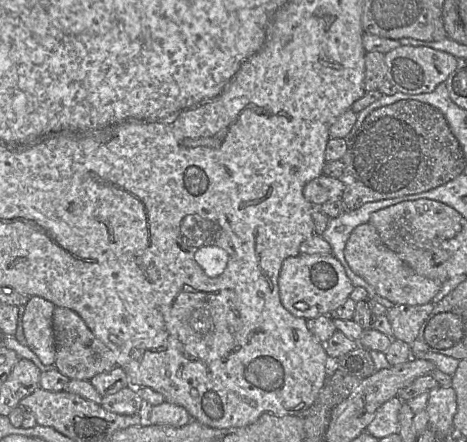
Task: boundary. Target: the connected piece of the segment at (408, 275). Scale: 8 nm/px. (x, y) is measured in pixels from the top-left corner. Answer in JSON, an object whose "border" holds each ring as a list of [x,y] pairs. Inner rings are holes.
{"border":[[[369,222],[358,225],[351,232],[344,250],[345,259],[352,271],[364,279],[380,296],[395,305],[424,305],[432,301],[442,282],[437,282],[417,274],[388,249]]]}

